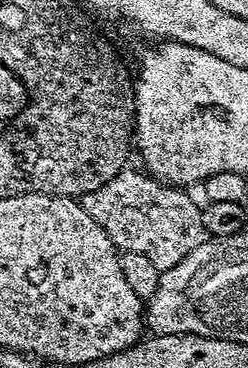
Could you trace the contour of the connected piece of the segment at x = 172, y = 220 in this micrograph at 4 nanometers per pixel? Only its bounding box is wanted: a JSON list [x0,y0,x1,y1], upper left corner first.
[79,170,206,270]

